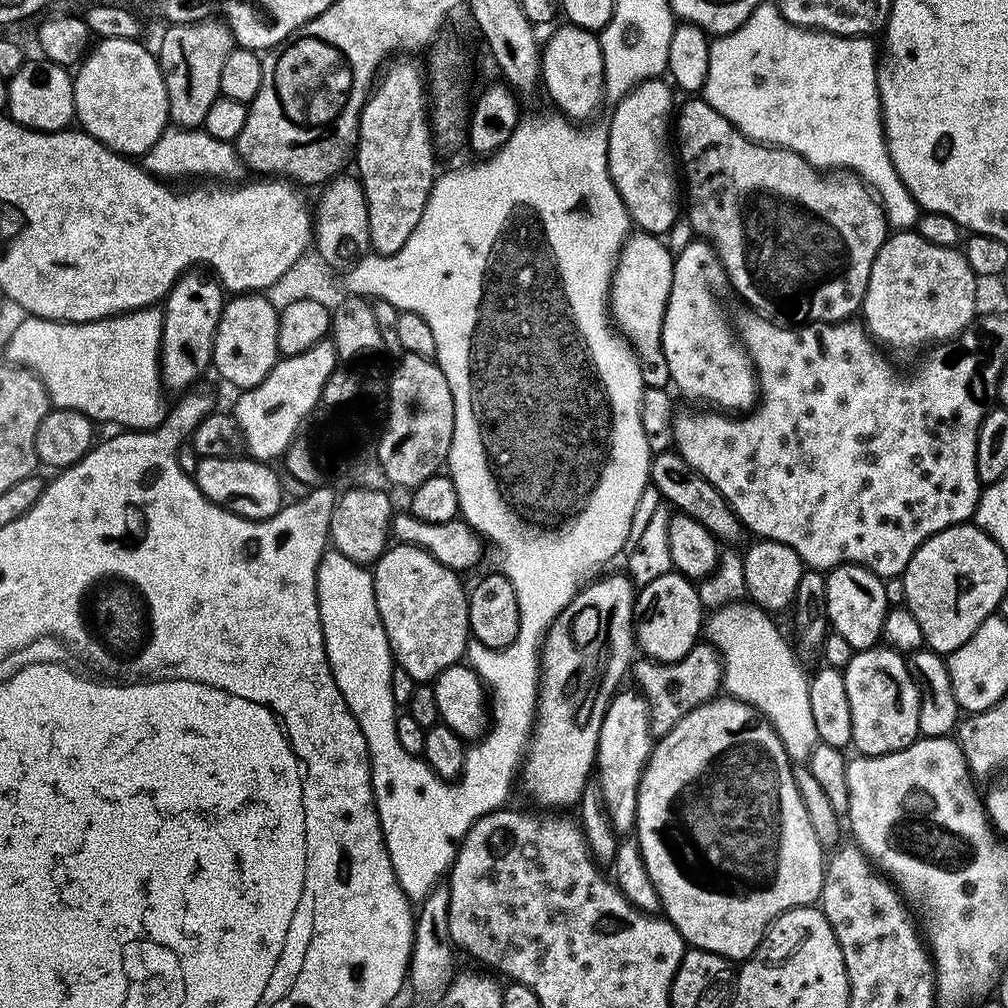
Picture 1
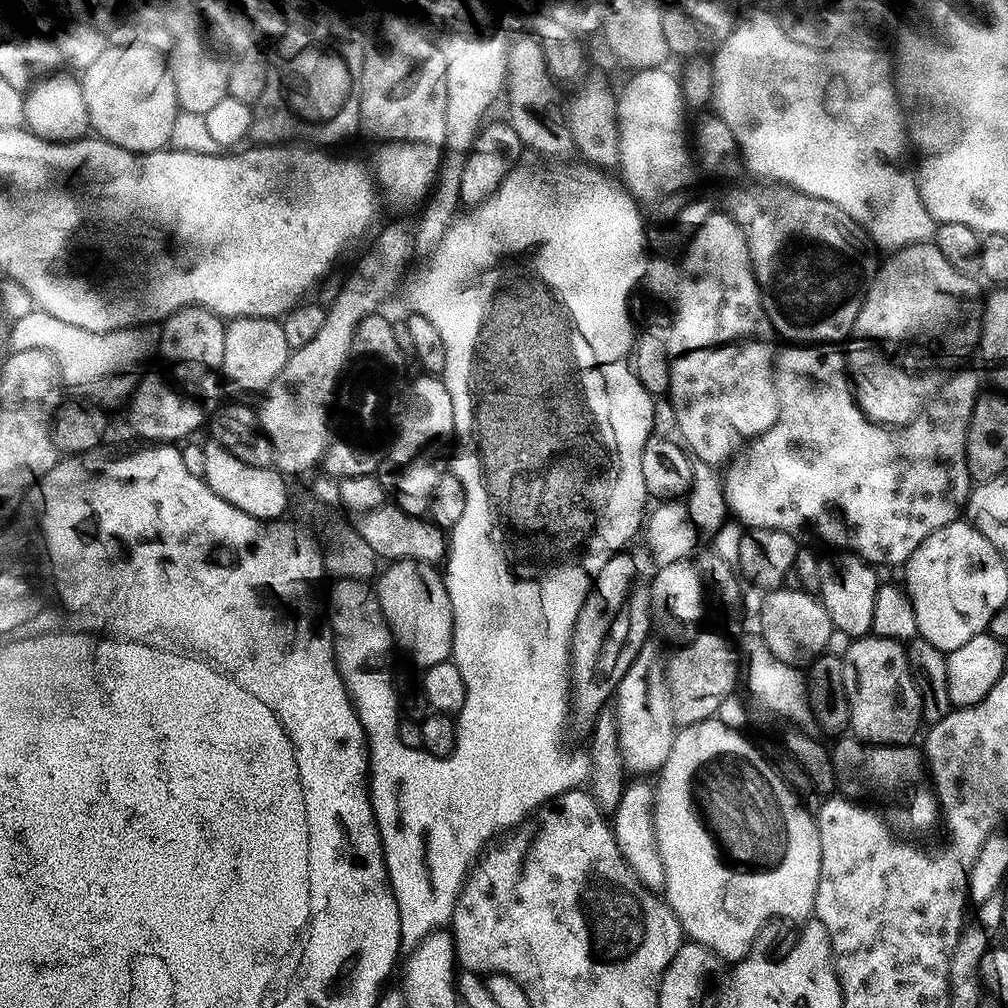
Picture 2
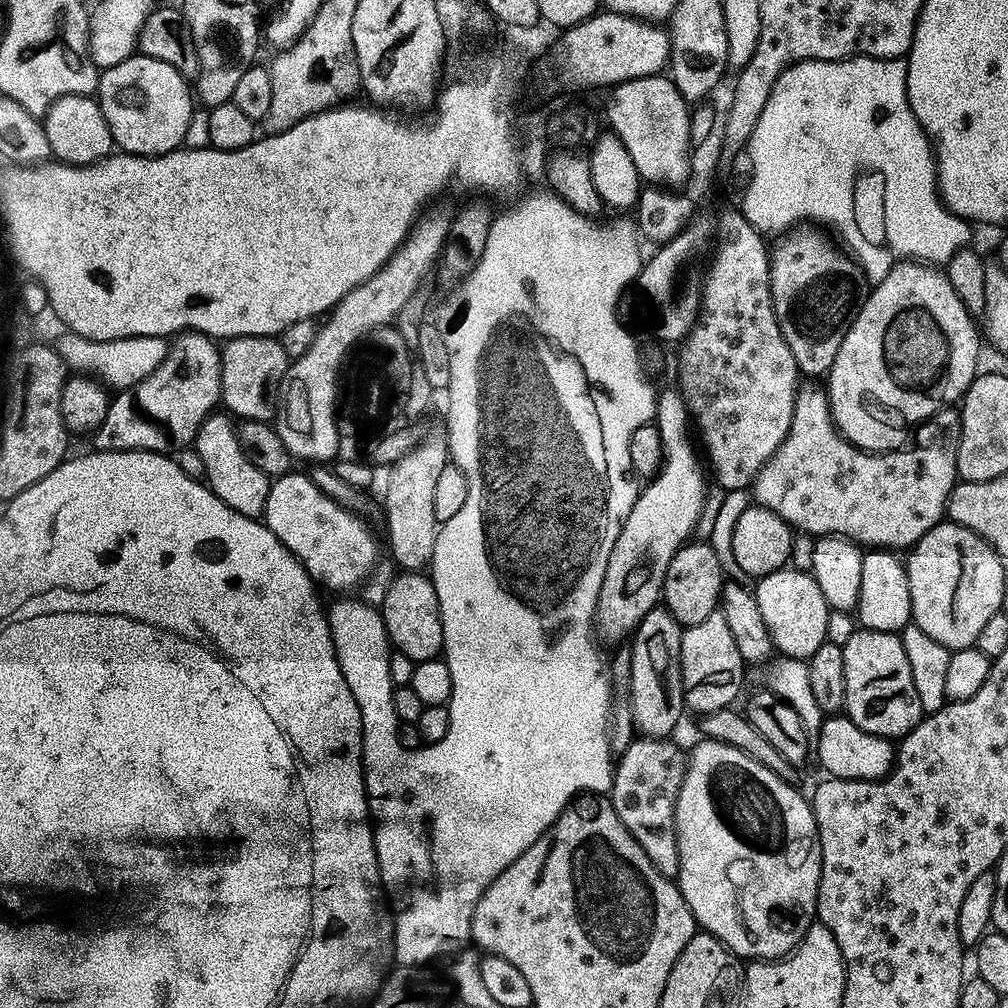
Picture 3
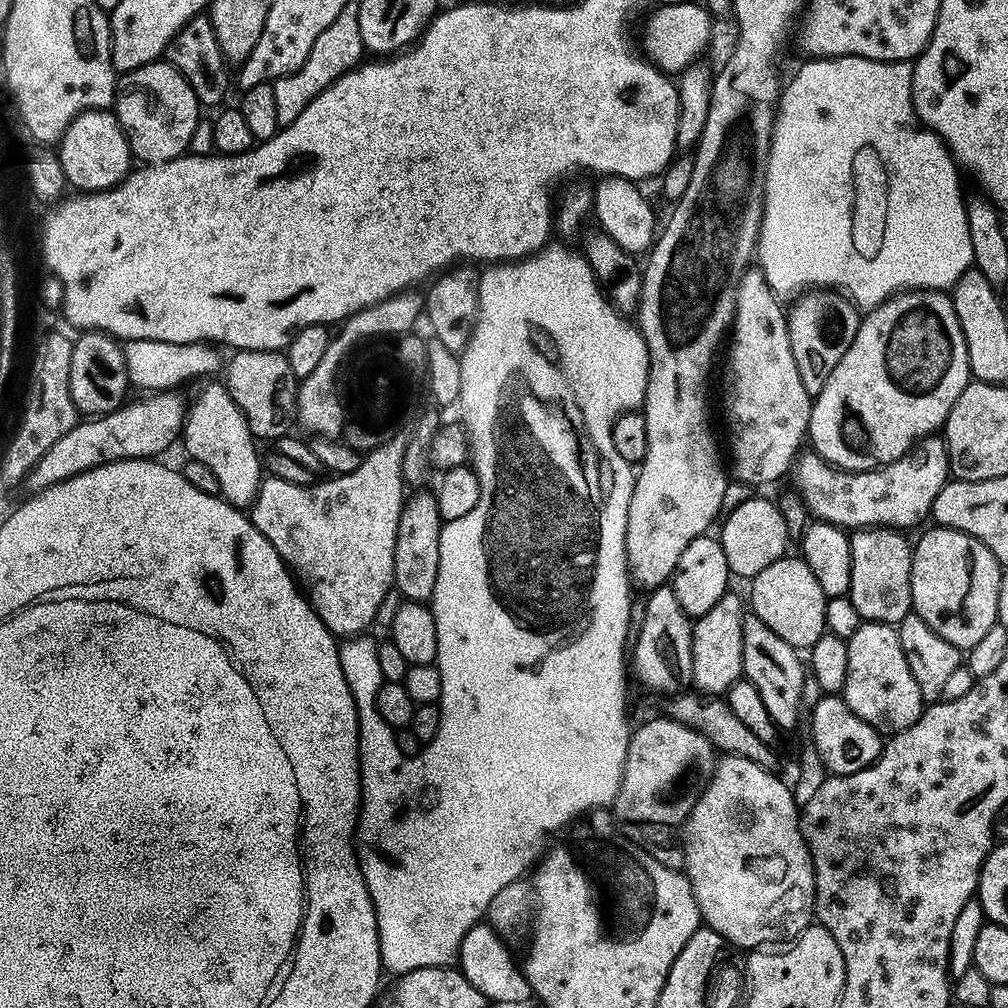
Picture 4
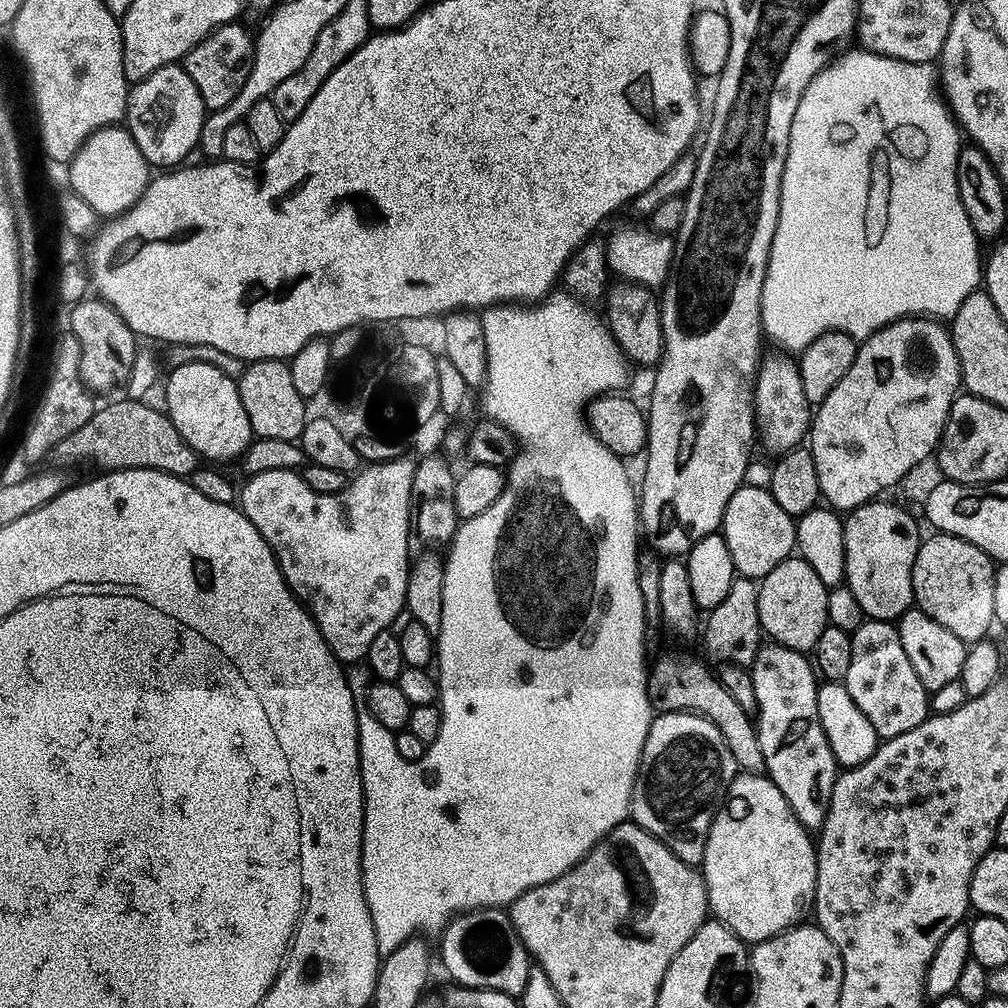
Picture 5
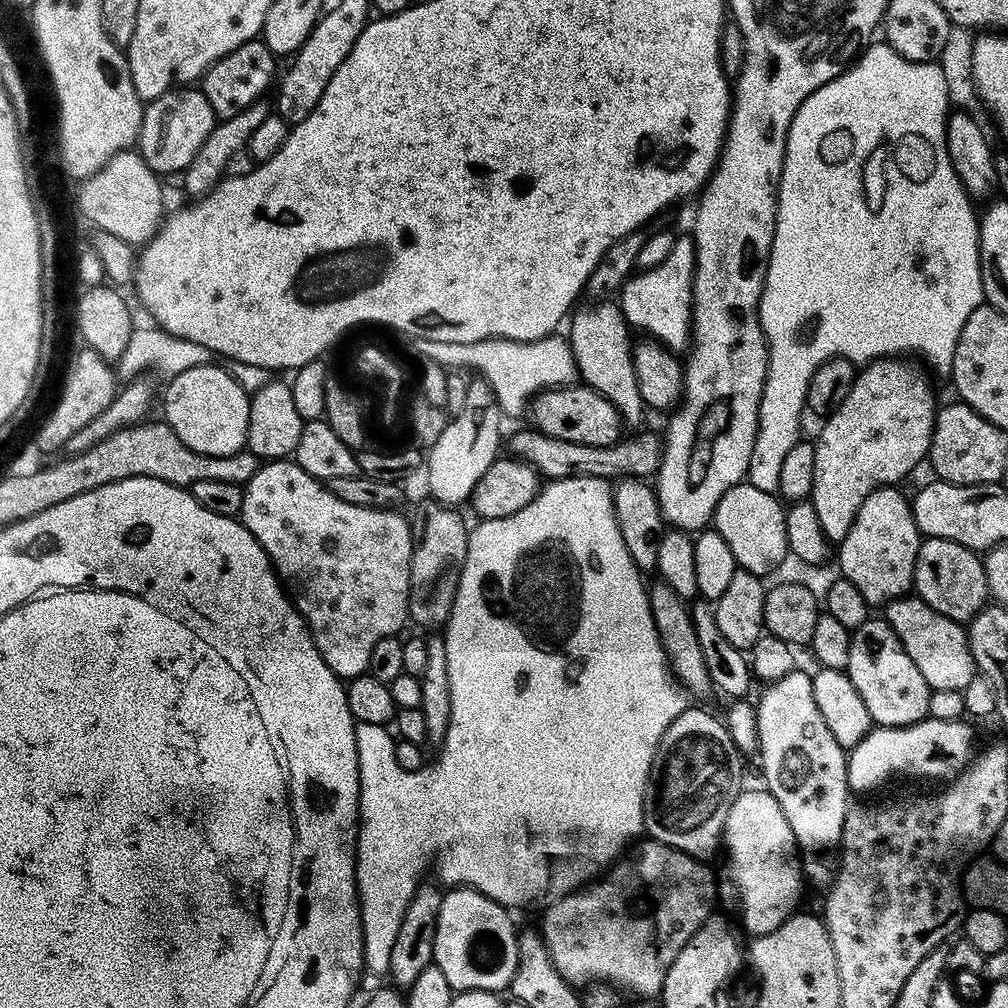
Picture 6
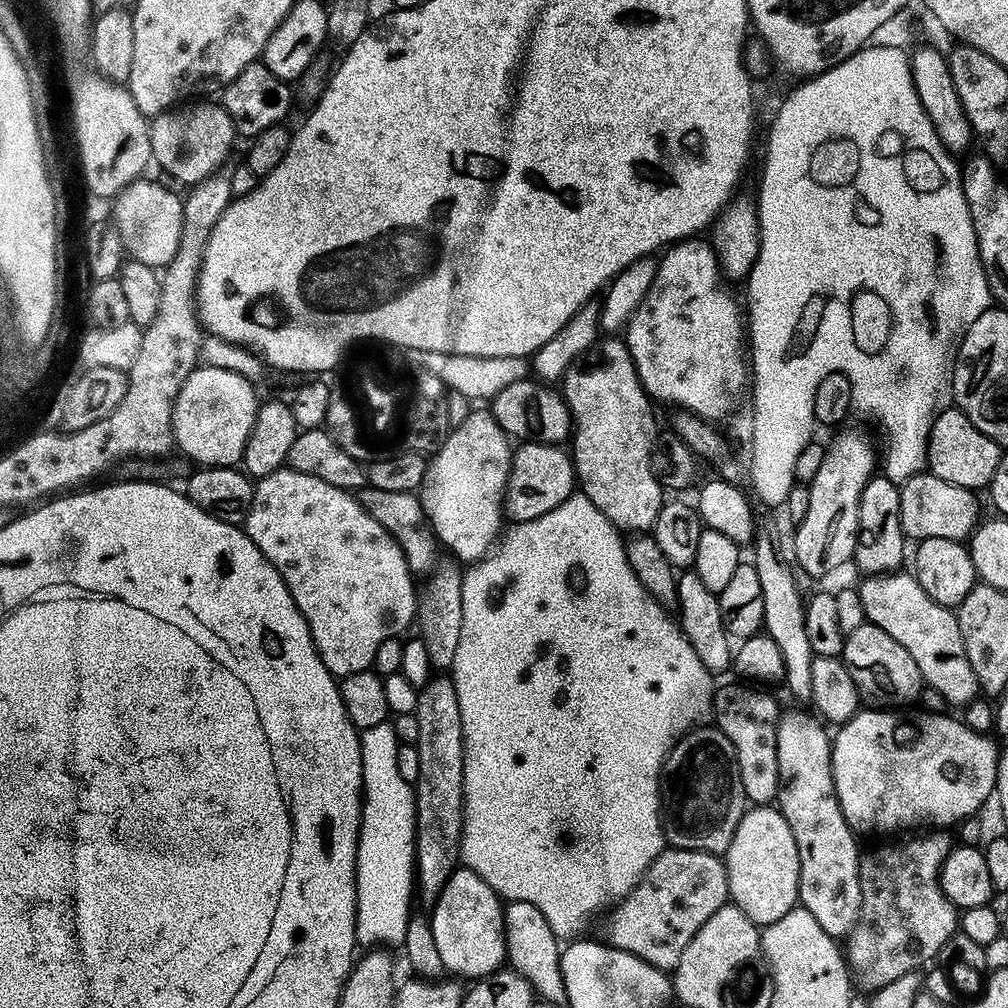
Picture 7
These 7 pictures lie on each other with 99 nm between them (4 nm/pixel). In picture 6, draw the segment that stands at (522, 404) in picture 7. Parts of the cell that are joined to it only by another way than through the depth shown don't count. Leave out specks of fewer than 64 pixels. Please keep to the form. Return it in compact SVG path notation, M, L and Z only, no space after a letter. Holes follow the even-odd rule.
M576 382L571 386L545 388L535 397L531 408L531 427L544 435L569 440L570 443L596 447L609 447L622 439L620 412L607 397L583 383Z

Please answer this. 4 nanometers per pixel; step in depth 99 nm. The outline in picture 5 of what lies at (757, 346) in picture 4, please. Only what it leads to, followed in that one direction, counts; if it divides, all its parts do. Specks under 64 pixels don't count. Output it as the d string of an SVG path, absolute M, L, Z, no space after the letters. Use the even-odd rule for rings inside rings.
M776 354L780 356L765 355L760 362L760 369L756 372L756 394L754 403L756 406L756 435L759 443L764 443L764 448L771 454L789 452L797 447L800 440L809 435L810 432L810 405L806 394L802 394L802 378L797 361L788 354Z

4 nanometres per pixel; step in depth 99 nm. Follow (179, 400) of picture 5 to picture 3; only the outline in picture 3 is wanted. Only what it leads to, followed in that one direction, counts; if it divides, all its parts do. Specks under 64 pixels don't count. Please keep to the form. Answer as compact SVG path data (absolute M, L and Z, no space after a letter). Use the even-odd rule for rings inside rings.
M213 414L205 418L194 441L196 452L202 454L202 463L206 466L204 480L212 493L238 514L253 518L263 517L270 477L250 462L240 445L238 428L233 417L223 415Z

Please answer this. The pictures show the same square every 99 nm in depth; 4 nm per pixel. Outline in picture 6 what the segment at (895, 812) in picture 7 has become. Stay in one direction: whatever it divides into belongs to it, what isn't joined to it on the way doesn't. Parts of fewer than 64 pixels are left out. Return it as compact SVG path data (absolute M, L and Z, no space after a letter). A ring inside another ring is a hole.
M925 718L905 728L873 727L848 752L848 787L853 793L872 792L891 776L925 776L928 780L951 781L973 759L972 728L959 720Z

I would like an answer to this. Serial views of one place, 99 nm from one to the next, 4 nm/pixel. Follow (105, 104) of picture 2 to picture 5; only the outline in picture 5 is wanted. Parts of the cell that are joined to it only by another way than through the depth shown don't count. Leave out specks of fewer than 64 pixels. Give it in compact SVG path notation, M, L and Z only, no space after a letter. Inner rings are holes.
M171 64L137 81L129 89L124 120L151 167L174 168L183 163L186 154L197 149L207 115L198 86L183 65Z

